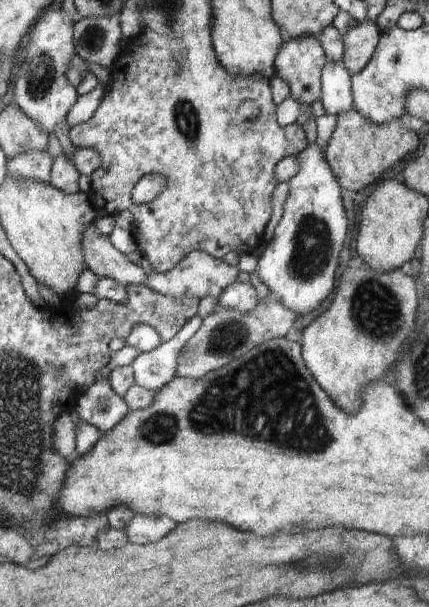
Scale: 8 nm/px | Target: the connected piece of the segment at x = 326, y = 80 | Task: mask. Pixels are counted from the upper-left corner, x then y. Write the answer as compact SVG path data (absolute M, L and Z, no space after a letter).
M327 61L321 76L321 101L327 115L339 117L354 108L350 73L342 61Z

